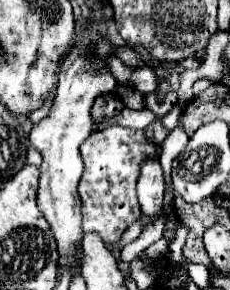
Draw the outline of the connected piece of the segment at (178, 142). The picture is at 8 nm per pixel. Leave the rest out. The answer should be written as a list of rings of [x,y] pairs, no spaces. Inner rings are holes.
[[[178,123],[178,127],[166,137],[166,141],[162,143],[160,147],[160,165],[164,169],[164,177],[166,177],[166,183],[170,183],[170,165],[172,161],[184,153],[186,149],[186,143],[188,143],[188,135],[184,131],[184,127]]]

